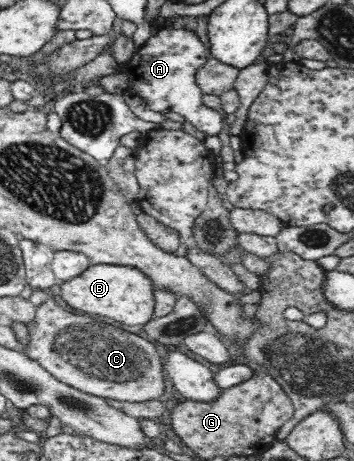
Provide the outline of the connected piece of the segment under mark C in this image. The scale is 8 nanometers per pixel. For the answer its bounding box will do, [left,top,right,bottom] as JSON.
[22,295,165,402]

